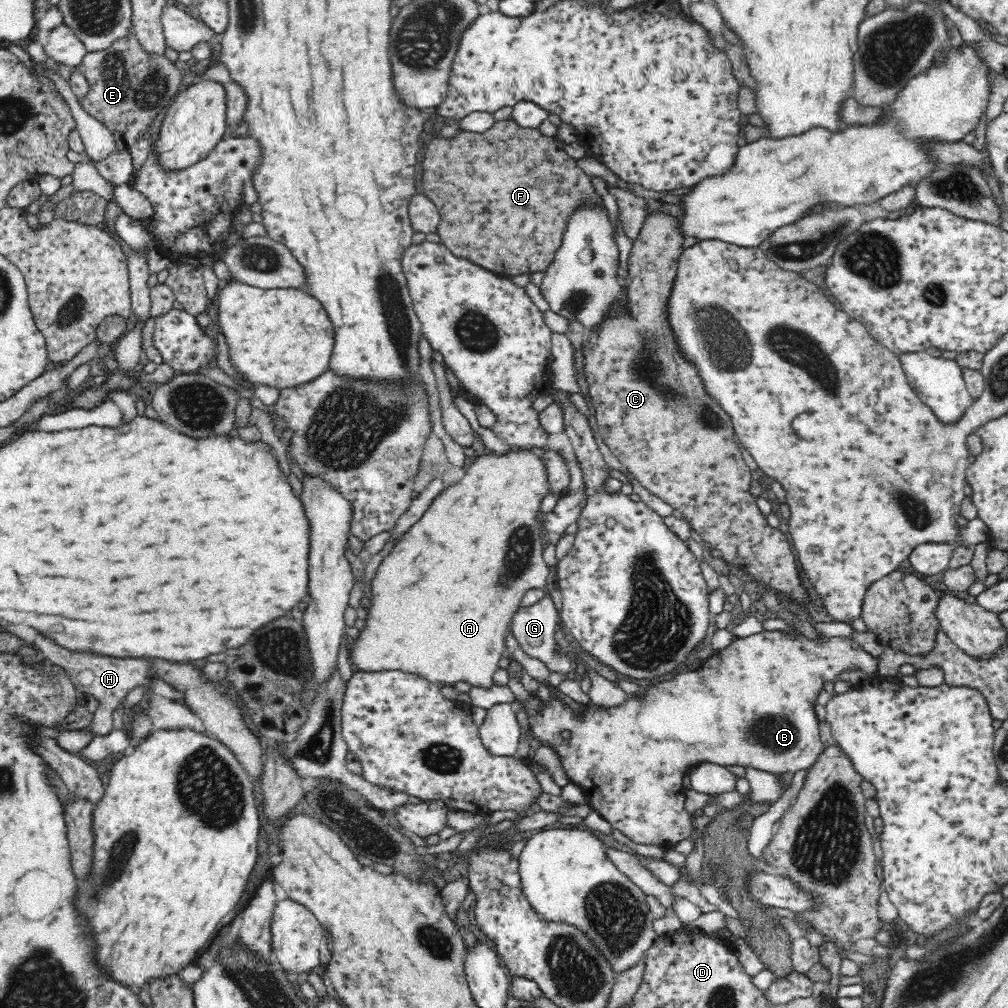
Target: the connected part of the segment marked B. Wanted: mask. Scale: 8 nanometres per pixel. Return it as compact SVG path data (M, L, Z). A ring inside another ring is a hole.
M766 631L762 634L754 634L754 636L748 636L748 638L735 638L734 642L720 650L720 652L714 651L712 656L704 660L700 667L700 672L696 668L696 672L688 672L688 674L678 674L678 676L672 676L669 680L661 681L660 684L648 686L644 689L644 694L638 697L635 695L628 696L628 702L618 706L618 708L598 708L591 703L585 704L584 710L574 710L562 700L553 697L549 702L542 704L540 698L536 695L530 695L528 716L530 729L534 731L536 739L542 743L542 746L546 745L556 749L558 755L560 755L560 761L564 769L566 769L567 776L570 780L576 782L584 791L588 792L588 799L591 800L592 810L600 813L603 818L608 820L612 824L613 829L620 831L630 842L634 844L640 844L640 846L659 846L666 850L672 850L679 842L687 840L693 836L693 824L690 823L690 814L686 811L685 806L685 794L686 783L684 782L684 776L695 766L712 762L720 766L750 766L764 772L772 773L774 775L790 773L792 776L800 769L809 769L812 764L816 762L816 759L820 756L820 753L825 749L826 744L820 741L819 737L819 722L814 711L814 702L818 696L818 692L822 690L824 682L834 682L838 680L838 676L844 672L844 670L863 670L868 676L868 679L873 679L874 674L878 674L878 662L876 658L872 658L869 654L861 652L849 637L846 636L832 636L826 637L819 635L817 640L810 640L803 634L796 635L795 633L786 633L783 631ZM562 731L570 731L570 740L565 742L561 738Z

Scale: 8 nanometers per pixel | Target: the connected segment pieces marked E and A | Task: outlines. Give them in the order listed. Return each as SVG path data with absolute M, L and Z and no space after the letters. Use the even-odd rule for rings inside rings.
M132 32L117 38L108 48L88 51L80 66L90 84L90 93L82 100L82 108L90 115L103 122L116 140L116 150L129 149L139 134L152 122L164 108L173 101L181 84L182 72L168 56L146 51L140 39Z
M514 447L502 454L484 454L474 460L465 475L453 486L442 490L422 518L413 524L404 536L395 544L390 553L376 570L371 581L371 604L364 629L359 637L352 640L352 654L350 658L356 670L360 671L402 671L417 674L426 680L437 684L450 684L464 681L476 688L490 690L492 688L492 674L498 670L498 662L506 649L504 634L507 632L512 613L520 607L520 602L526 592L533 588L545 588L549 574L548 564L544 562L545 536L542 518L542 502L552 492L551 476L548 475L546 456L543 449L532 447Z

